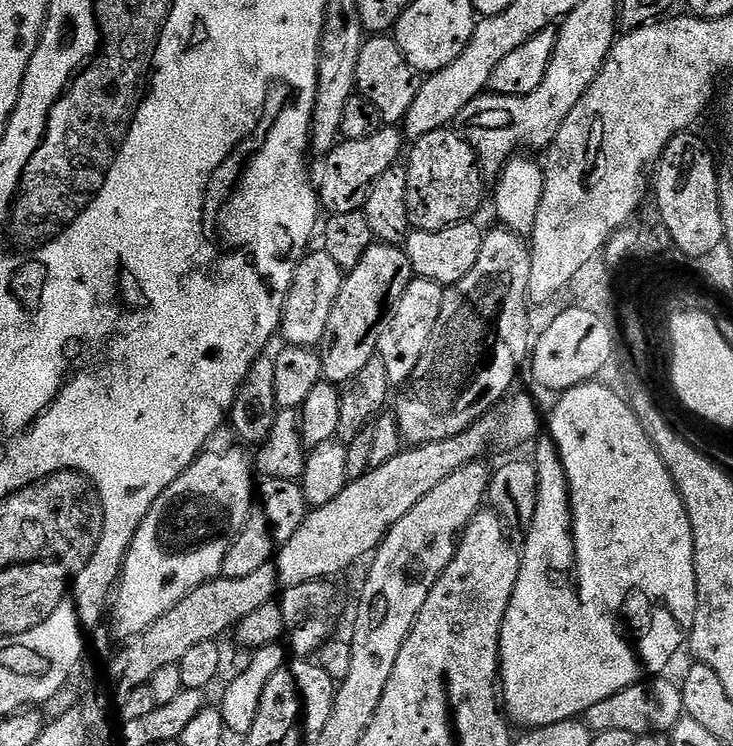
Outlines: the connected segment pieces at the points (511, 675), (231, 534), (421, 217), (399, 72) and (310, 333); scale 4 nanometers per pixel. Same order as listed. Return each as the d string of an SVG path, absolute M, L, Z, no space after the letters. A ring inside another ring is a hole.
M597 382L575 385L568 391L565 391L559 398L561 398L561 400L552 408L552 417L550 417L549 420L547 417L546 434L541 435L538 443L535 445L535 448L537 448L536 456L534 455L534 463L536 466L536 473L538 474L536 513L534 514L534 522L530 526L527 536L525 536L522 541L522 555L520 557L518 582L514 586L514 594L510 598L510 606L506 610L506 618L502 622L502 634L500 635L500 679L498 684L502 689L502 704L506 709L506 715L509 721L515 722L517 725L519 725L518 723L525 724L525 729L528 730L554 726L558 722L566 722L567 720L583 717L584 713L590 710L590 706L598 706L598 702L606 702L611 696L619 696L620 693L627 692L629 685L639 684L645 677L659 677L661 673L663 673L660 671L662 671L663 668L675 658L676 651L678 651L683 644L685 647L692 627L694 626L694 618L696 617L696 571L694 570L694 558L696 555L694 554L694 538L692 537L690 518L684 509L684 499L680 497L680 492L676 488L676 483L672 481L672 475L666 470L666 466L662 462L658 450L650 442L650 438L646 438L646 430L642 430L638 418L632 413L631 403L629 403L621 393L615 392Z
M212 451L197 456L196 461L158 497L134 534L114 592L114 628L117 638L122 640L120 642L141 636L154 626L154 622L158 622L158 618L174 610L174 606L178 606L178 602L182 602L195 588L217 579L230 546L248 524L254 507L253 461L248 461L244 452Z
M451 127L439 128L411 145L412 157L406 161L408 222L415 231L437 232L471 221L484 196L485 177L475 150Z
M376 34L365 39L362 50L358 54L356 92L377 108L385 125L396 126L403 121L420 86L421 81L418 79L416 69L410 66L410 62L406 62L402 50L391 35Z
M323 250L309 251L296 266L294 282L290 294L284 303L284 313L280 323L279 335L284 336L283 343L293 348L316 348L324 339L326 322L330 322L330 310L344 285L346 272Z

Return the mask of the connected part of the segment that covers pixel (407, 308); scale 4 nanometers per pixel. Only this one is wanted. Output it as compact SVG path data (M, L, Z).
M414 278L406 286L402 298L392 308L378 338L378 354L386 364L386 373L392 386L404 386L411 380L426 346L430 342L430 334L434 334L434 326L438 322L438 314L442 310L445 285L433 280Z

